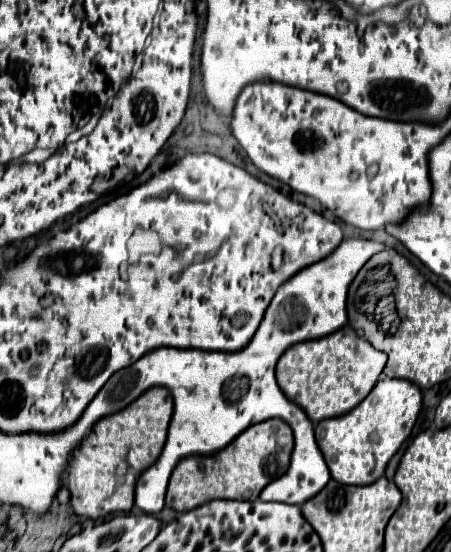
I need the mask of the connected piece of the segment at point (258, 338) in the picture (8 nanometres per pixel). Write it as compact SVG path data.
M347 238L327 258L303 268L289 278L277 290L271 300L265 318L251 338L251 342L237 352L207 352L207 350L181 350L181 348L157 348L147 352L135 364L115 372L107 384L97 392L87 408L127 408L151 386L165 386L171 390L175 400L175 412L169 424L169 436L159 460L143 472L135 488L135 506L147 514L157 514L163 508L167 482L175 464L193 454L213 454L223 450L235 440L245 428L269 420L281 418L295 432L295 448L291 454L291 466L279 480L273 480L263 488L261 500L265 502L287 502L301 506L311 496L323 490L329 482L329 468L317 448L313 424L307 414L285 398L275 380L275 364L281 354L305 340L329 336L347 324L347 288L363 268L363 264L385 246L375 240Z

